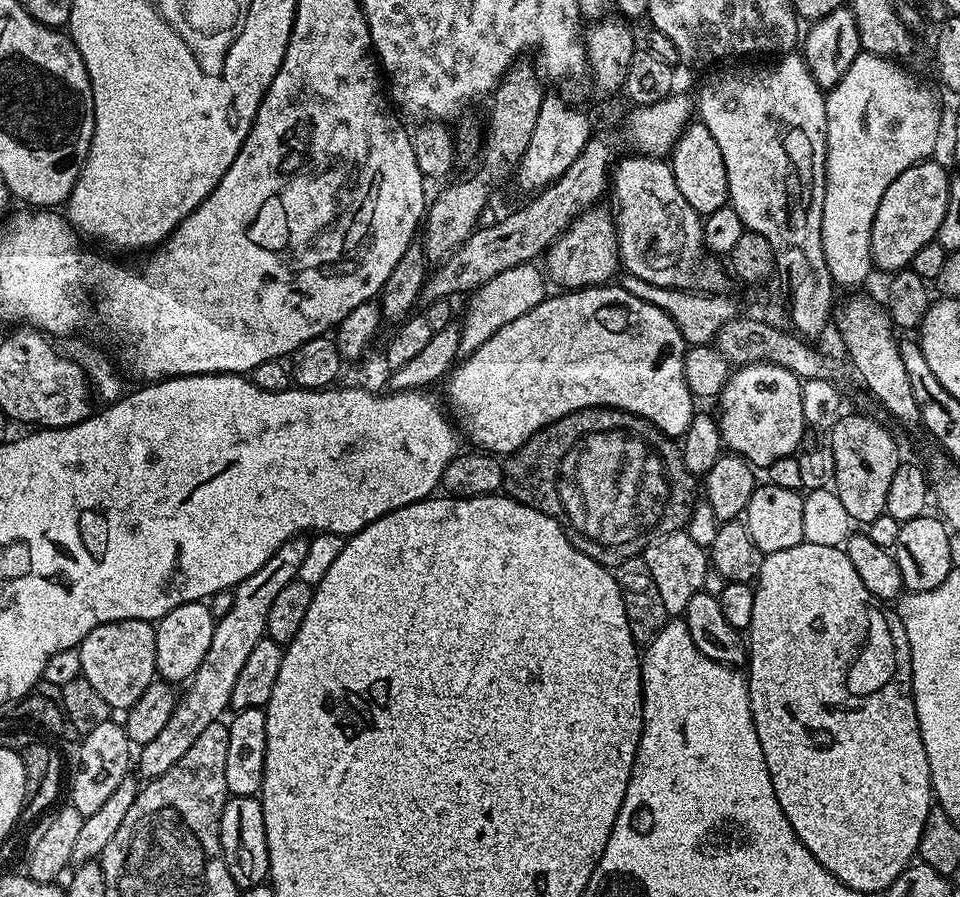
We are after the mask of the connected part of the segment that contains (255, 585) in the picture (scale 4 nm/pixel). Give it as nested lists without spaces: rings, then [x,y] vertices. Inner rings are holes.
[[[293,538],[287,540],[258,571],[250,574],[237,584],[233,591],[233,605],[224,616],[219,617],[214,630],[214,638],[210,640],[210,650],[206,650],[206,658],[202,666],[192,676],[187,685],[188,693],[179,697],[174,714],[170,722],[166,722],[163,728],[151,742],[146,742],[139,749],[138,764],[140,760],[140,772],[145,781],[158,778],[194,746],[194,741],[202,735],[206,726],[217,723],[224,711],[229,711],[232,703],[232,691],[234,682],[238,682],[238,674],[242,671],[242,665],[246,658],[250,658],[254,646],[258,646],[260,640],[265,639],[268,630],[268,619],[270,618],[270,606],[274,598],[292,580],[297,579],[302,566],[302,558],[306,558],[308,540],[304,538]]]

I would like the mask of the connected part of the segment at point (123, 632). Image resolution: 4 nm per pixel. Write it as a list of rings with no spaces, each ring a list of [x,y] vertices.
[[[119,620],[98,626],[86,634],[86,638],[79,646],[80,654],[80,674],[81,677],[90,682],[98,694],[109,704],[112,710],[127,710],[146,694],[146,690],[157,679],[156,671],[156,630],[149,621],[146,620]]]

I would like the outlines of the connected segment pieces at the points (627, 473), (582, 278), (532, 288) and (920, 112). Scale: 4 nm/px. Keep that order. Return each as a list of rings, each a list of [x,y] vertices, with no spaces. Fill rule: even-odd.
[[[584,408],[581,412],[566,414],[549,424],[548,427],[538,430],[517,452],[513,452],[507,457],[504,464],[503,491],[519,504],[530,506],[558,521],[564,527],[564,533],[568,535],[572,545],[579,552],[594,558],[594,562],[599,564],[615,566],[626,562],[626,558],[641,555],[647,544],[654,542],[654,538],[658,538],[662,534],[679,532],[687,525],[691,518],[692,508],[698,501],[698,480],[697,477],[690,474],[690,470],[686,470],[681,445],[673,437],[667,436],[662,430],[654,427],[646,418],[622,412],[619,408]]]
[[[600,206],[589,208],[552,243],[546,253],[547,260],[547,275],[553,285],[561,284],[561,289],[595,288],[609,283],[622,268],[615,219],[609,213],[607,216]]]
[[[535,263],[510,266],[510,270],[502,270],[502,274],[494,274],[490,282],[471,293],[472,305],[464,316],[462,323],[462,343],[460,345],[461,357],[466,358],[482,346],[482,342],[490,342],[502,326],[510,326],[514,318],[522,318],[522,314],[530,314],[534,306],[538,306],[549,295],[550,284],[545,273],[536,269]]]
[[[861,51],[850,62],[850,70],[842,74],[842,78],[835,84],[826,96],[826,194],[822,206],[822,250],[826,254],[826,266],[832,275],[833,285],[844,288],[856,288],[868,280],[868,275],[874,272],[872,255],[870,254],[870,230],[874,226],[874,214],[878,214],[878,202],[882,202],[882,194],[890,187],[890,182],[902,174],[902,170],[910,170],[918,162],[929,159],[940,140],[940,104],[936,96],[924,84],[915,84],[912,76],[904,68],[899,68],[895,59],[879,56],[878,54]]]

